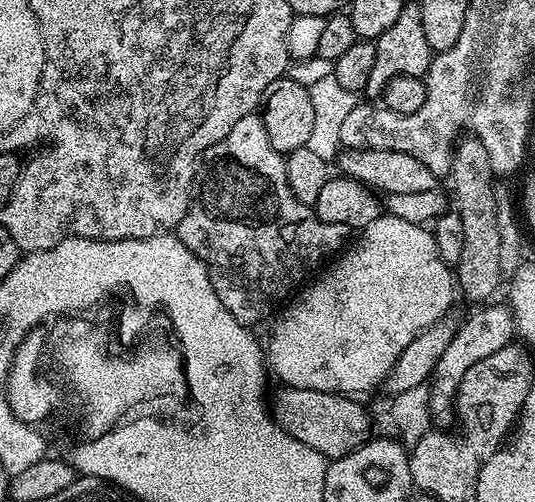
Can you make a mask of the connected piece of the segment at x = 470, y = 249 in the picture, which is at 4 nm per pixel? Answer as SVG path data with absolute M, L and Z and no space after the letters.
M473 135L463 136L455 144L453 163L450 164L450 179L454 185L452 203L453 206L455 203L454 212L460 215L459 222L463 224L463 235L459 238L457 252L458 264L454 267L454 273L459 292L463 292L474 305L491 300L500 281L502 282L495 177L484 145Z

